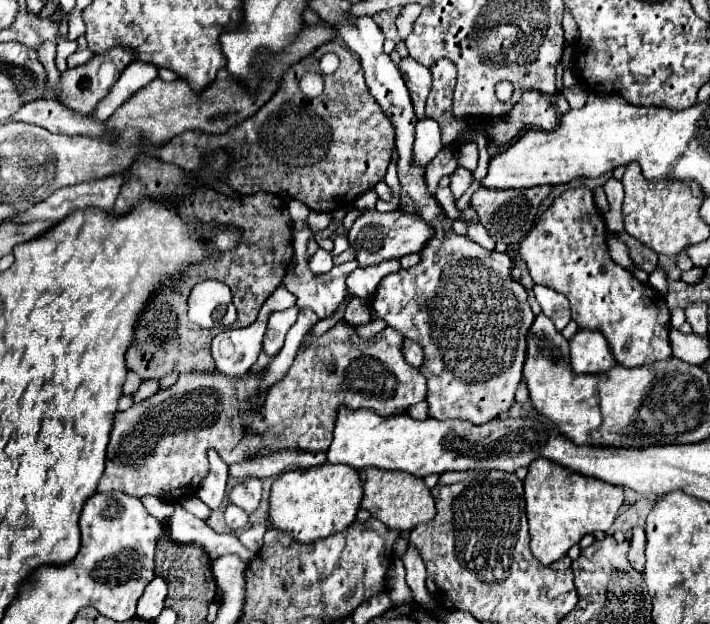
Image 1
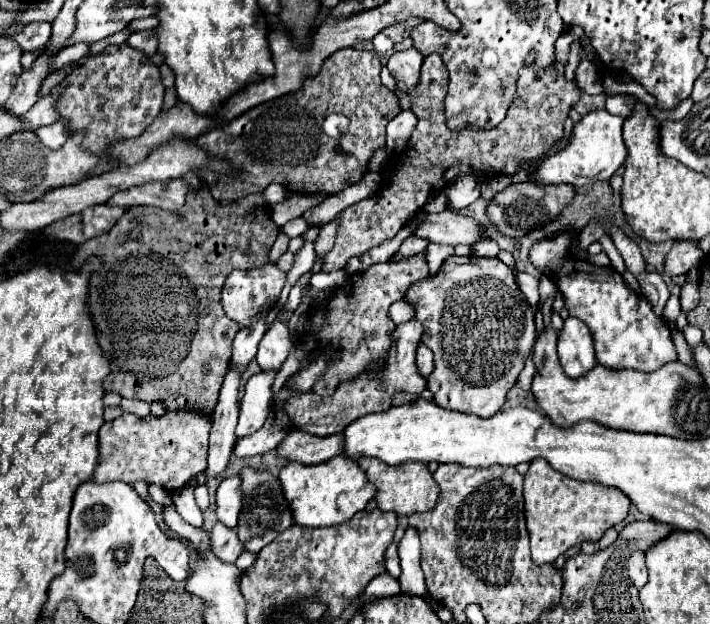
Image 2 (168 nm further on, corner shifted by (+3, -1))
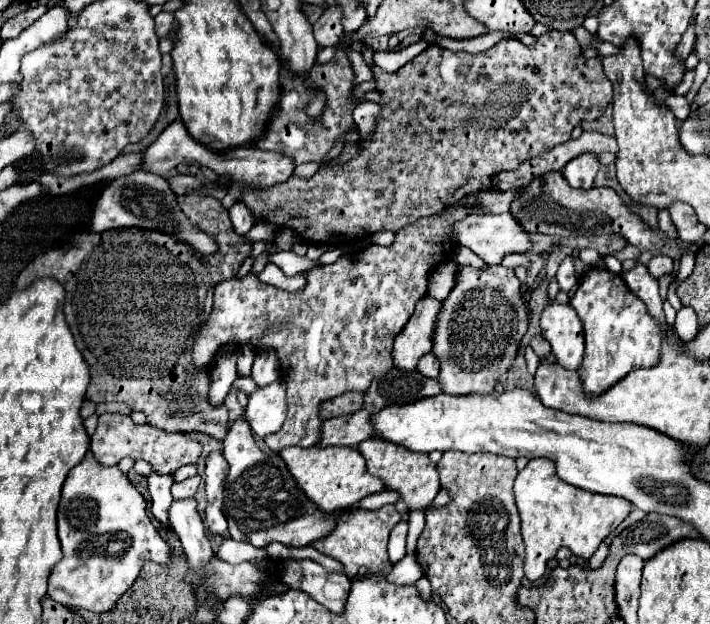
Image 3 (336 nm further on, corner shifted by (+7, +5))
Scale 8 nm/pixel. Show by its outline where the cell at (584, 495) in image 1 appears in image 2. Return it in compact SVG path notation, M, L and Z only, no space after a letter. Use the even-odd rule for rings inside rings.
M545 459L531 461L531 467L525 475L523 499L527 531L531 537L531 557L537 565L553 563L561 553L583 543L585 539L601 539L609 527L621 523L627 517L631 505L623 491L599 483L575 481L555 471Z

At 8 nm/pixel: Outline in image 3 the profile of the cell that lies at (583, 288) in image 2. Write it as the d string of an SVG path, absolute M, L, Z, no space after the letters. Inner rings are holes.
M591 267L575 295L569 301L585 327L585 357L577 369L583 391L589 397L599 397L621 381L629 371L641 367L653 367L661 353L661 335L653 317L645 311L645 303L633 295L619 275L607 269Z

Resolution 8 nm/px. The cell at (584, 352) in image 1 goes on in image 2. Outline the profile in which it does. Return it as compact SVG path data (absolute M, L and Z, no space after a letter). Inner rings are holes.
M575 317L565 319L557 345L559 361L569 377L581 377L597 365L593 337L583 321Z

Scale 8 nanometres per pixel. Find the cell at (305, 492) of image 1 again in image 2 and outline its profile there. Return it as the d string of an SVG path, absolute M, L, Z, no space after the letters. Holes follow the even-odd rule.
M341 455L319 465L297 465L291 461L279 471L279 481L291 507L293 523L309 529L331 527L349 521L355 513L363 511L367 501L375 495L375 485L365 477L357 461L345 461Z

